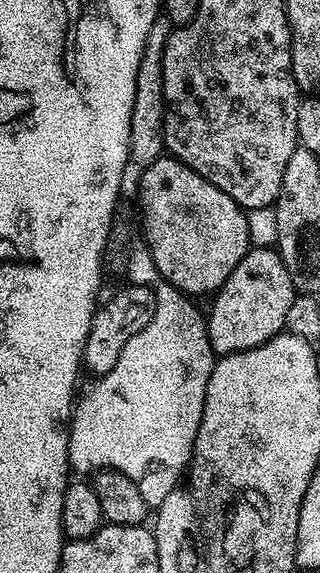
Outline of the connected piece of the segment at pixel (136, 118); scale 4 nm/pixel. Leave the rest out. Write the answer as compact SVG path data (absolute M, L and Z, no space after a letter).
M163 16L150 24L150 32L146 36L146 48L142 48L142 60L138 64L138 80L134 84L134 108L130 112L130 144L128 157L137 167L143 168L154 164L165 153L164 148L164 89L162 88L162 56L166 48L166 40L170 40L174 27L172 21Z

